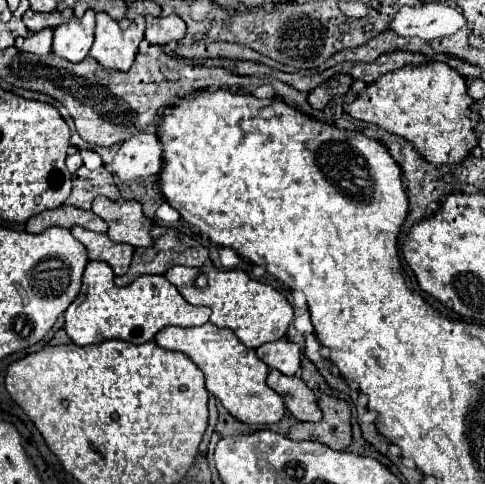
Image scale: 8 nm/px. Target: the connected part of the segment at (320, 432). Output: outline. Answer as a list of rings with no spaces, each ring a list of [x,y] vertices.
[[[321,395],[319,407],[323,411],[323,419],[319,423],[295,423],[289,431],[291,439],[309,439],[325,443],[337,451],[345,449],[351,443],[351,407],[347,401],[333,397],[333,395]]]

